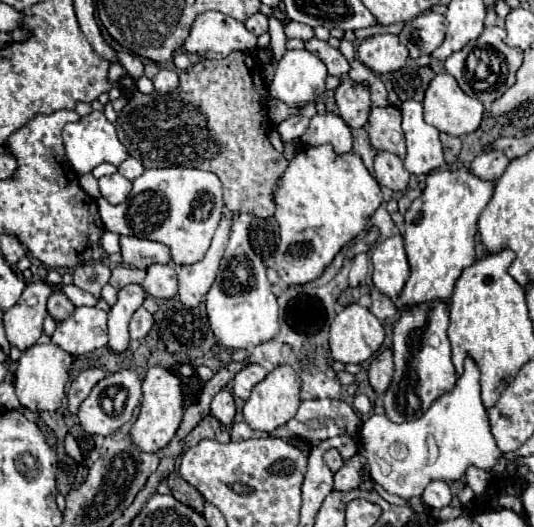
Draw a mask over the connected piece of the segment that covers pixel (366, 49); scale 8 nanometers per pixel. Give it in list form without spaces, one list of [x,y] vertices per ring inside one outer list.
[[[373,35],[359,45],[359,59],[375,73],[397,71],[407,63],[407,47],[397,35]]]

